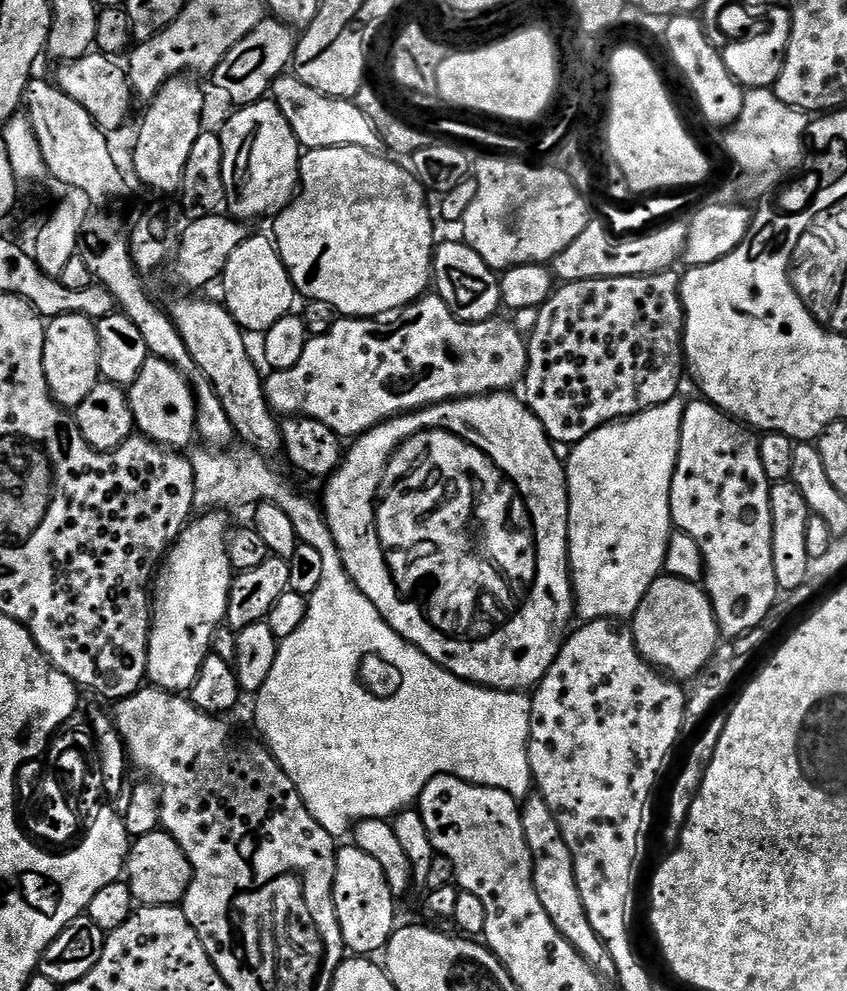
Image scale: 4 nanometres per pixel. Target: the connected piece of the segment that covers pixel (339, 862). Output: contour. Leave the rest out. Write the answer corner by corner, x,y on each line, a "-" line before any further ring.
341,847
336,853
332,897
338,926
342,930
344,947
349,953
360,958
368,958
388,947
388,939
398,924
396,921
398,900
392,895
390,882
377,859
370,858
370,854
366,854
361,848

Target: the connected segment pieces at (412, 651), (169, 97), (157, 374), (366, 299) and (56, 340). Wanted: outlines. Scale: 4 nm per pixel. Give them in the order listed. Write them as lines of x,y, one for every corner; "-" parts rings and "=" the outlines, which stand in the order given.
203,446
197,448
197,452
191,453
190,456
194,470
194,505
197,509
224,510
234,507
235,504
255,506
261,502
276,504
282,510
282,514
286,514
290,518
290,522
294,522
297,541
306,546
314,547
319,554
322,554
322,578
319,579
318,588
314,590
312,595
308,596
306,618
302,618
302,626
298,626
298,630
294,630
294,634
290,634
290,638
279,641
270,675
266,677
266,682
262,682
262,690
255,693
254,696
254,700
256,700
256,728
260,731
258,733
259,739
272,753
272,757
278,762
278,766
282,766
282,770
288,775
290,782
294,782
306,810
310,810
310,814
316,819
318,826
322,826
322,830
326,830
331,836
343,838
347,832
349,835
354,826
362,820
388,820
395,817
396,813
401,810
411,809
419,801
426,782
430,782
430,778
435,776
457,776
471,784
484,784
488,788
497,788
506,794
510,794
518,802
523,802
533,795
534,781
528,761
531,695
524,692
503,692
497,688
484,688
480,684
471,684
469,680
463,680
454,674
450,674
450,670
439,668
429,656
422,654
422,650
418,650
412,644
407,644
384,621
382,614
378,614
374,602
370,602
370,598
366,598
366,594
362,594
362,590
358,590
358,586
354,586
350,574
346,574
346,568
342,566
342,560
338,554
334,538
330,534
328,523
324,521
323,511
317,505
315,508
302,493
295,492
292,489
291,482
282,473
275,472
264,461
267,459
261,453
255,450
243,450
244,452
232,450
225,454
223,451
209,450
=
187,75
176,76
160,87
154,99
147,101
136,145
132,148
132,168
148,188
156,192
179,193
180,179
186,170
186,158
202,131
200,115
204,112
204,92
=
149,358
136,381
127,389
127,394
135,427
147,439
156,441
168,450
184,450
192,436
194,440
197,435
196,400
192,397
184,375
174,370
170,362
=
338,146
337,148
314,148
305,151
300,157
300,183
291,204
275,217
276,236
274,243
280,252
282,262
290,274
292,284
297,293
308,300
317,300
330,307
344,318
375,318
378,314
386,314
395,308
404,308
419,300
429,291
432,284
432,216
428,213
428,204
424,201
426,189
407,167
399,168
395,159
384,154
367,152
358,146
=
62,314
53,316
47,321
44,330
44,353
42,354
42,366
46,374
48,389
57,404
65,410
74,410
94,390
94,386
101,383
100,375
100,347
98,346
98,334
96,333
96,321
86,318
82,314

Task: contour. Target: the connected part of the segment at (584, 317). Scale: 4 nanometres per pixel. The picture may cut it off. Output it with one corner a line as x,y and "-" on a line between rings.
675,271
655,272
645,276
623,276
622,278
594,278
582,282
561,283
548,297
547,302
535,313
536,321
532,324
532,337
527,337
528,368
524,372
522,381
522,399
529,410
542,422
546,434
557,445
571,446
586,438
603,424
613,424
616,420
627,420
630,416
637,416
647,408
665,404
677,399
680,379
685,379
686,365
684,363
684,307
680,302
680,281

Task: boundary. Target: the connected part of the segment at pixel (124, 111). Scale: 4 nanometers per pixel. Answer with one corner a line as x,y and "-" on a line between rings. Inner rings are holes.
93,50
87,56
82,56
77,60
65,63
64,72
54,76
55,83
64,89
66,95
74,98
90,118
105,133
112,134
115,128
120,128
128,120
128,115
132,112
132,100
134,93
132,83
128,81
127,71
115,64
111,55
99,50

